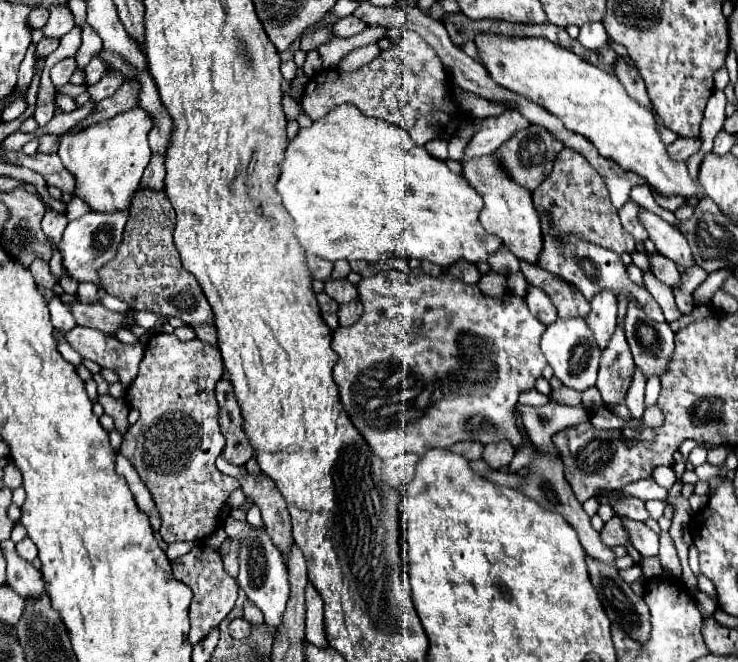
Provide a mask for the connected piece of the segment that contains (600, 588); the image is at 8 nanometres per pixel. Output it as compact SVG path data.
M588 558L588 572L590 572L590 580L592 580L592 584L594 584L594 588L596 588L598 596L600 596L600 602L602 602L608 618L614 624L618 624L630 638L634 638L640 644L646 644L646 640L650 636L650 612L646 608L644 598L632 592L630 584L626 584L620 578L620 574L618 574L618 570L614 566L600 564L598 560Z

